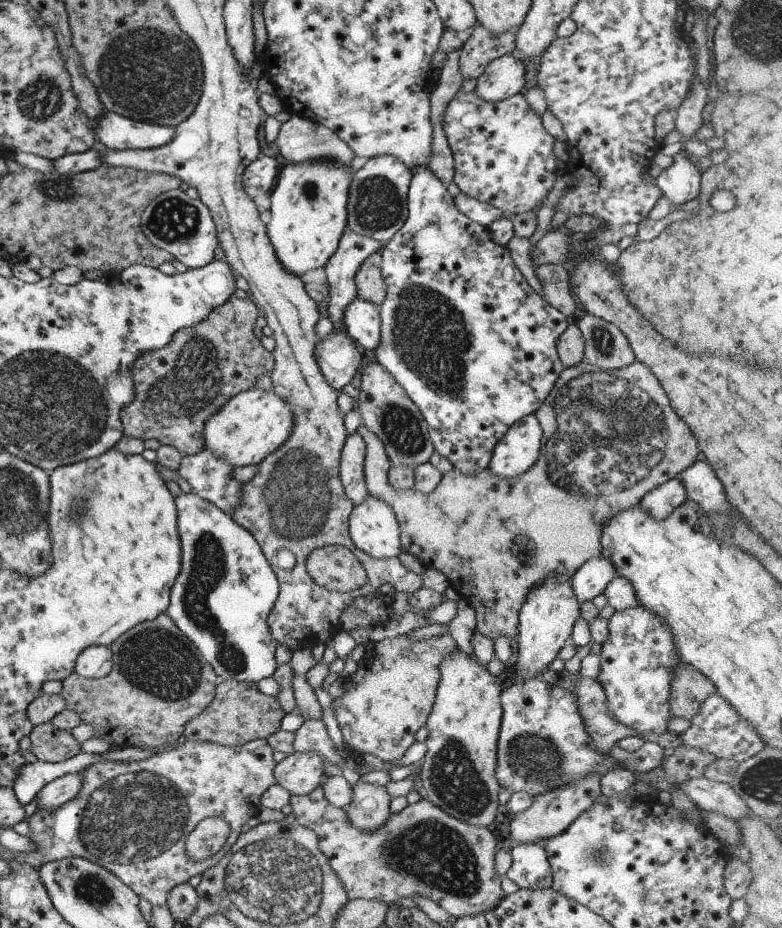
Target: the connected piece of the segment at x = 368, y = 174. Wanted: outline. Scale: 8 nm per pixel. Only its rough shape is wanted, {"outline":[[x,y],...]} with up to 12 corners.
{"outline":[[379,155],[352,174],[346,226],[385,244],[408,215],[411,171]]}

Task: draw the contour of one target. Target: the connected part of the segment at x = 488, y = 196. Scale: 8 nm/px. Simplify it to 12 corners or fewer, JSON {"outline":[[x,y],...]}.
{"outline":[[457,91],[441,126],[460,192],[513,216],[557,180],[520,93]]}

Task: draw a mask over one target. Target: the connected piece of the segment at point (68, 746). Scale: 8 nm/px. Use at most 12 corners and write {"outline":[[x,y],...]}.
{"outline":[[50,722],[32,727],[37,761],[60,763],[80,752],[70,731]]}

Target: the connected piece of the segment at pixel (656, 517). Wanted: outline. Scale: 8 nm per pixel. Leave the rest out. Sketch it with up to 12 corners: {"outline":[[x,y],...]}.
{"outline":[[675,478],[644,494],[637,506],[662,521],[685,504],[683,485]]}

